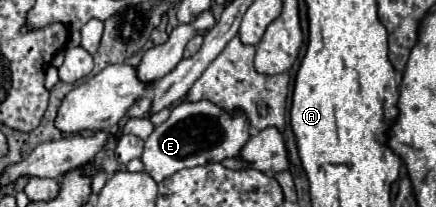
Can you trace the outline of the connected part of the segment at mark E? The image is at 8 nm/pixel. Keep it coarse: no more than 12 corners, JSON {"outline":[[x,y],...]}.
{"outline":[[185,100],[145,140],[155,182],[235,158],[249,138],[243,110]]}

